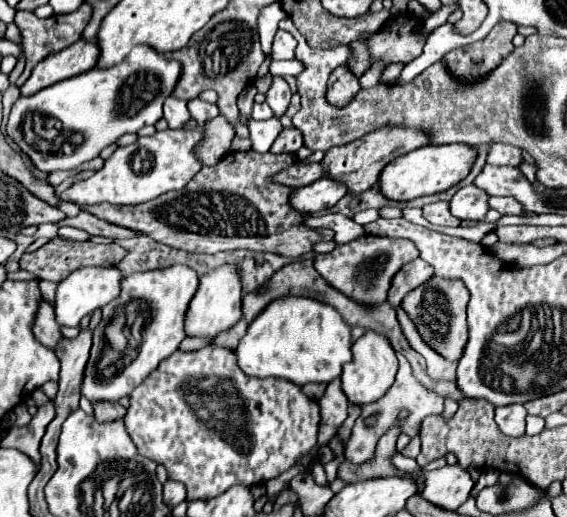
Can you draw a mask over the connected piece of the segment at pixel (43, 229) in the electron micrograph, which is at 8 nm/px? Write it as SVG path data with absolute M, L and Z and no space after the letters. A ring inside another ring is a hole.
M41 224L38 226L37 232L34 236L25 236L24 237L36 237L36 239L40 237L45 237L47 239L53 239L58 236L58 225L57 224Z

